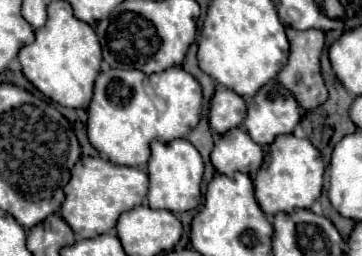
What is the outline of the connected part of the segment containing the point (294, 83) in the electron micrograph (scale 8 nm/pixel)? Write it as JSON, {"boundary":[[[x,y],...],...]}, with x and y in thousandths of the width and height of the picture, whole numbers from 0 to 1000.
{"boundary":[[[790,105],[790,137],[801,160],[801,215],[796,215],[796,246],[768,285],[768,316],[818,379],[829,426],[867,434],[878,410],[890,410],[906,387],[906,355],[895,340],[890,285],[884,285],[884,207],[895,184],[895,121],[878,121],[878,113],[818,121],[807,105]]]}

